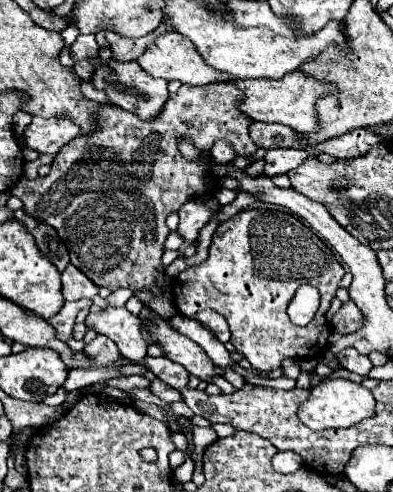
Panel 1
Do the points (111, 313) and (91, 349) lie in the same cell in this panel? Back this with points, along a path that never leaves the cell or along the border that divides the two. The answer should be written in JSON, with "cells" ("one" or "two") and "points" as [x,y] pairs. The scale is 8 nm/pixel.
{"cells":"two","points":[[98,334],[107,335],[115,343],[119,353],[122,355],[123,361]]}

